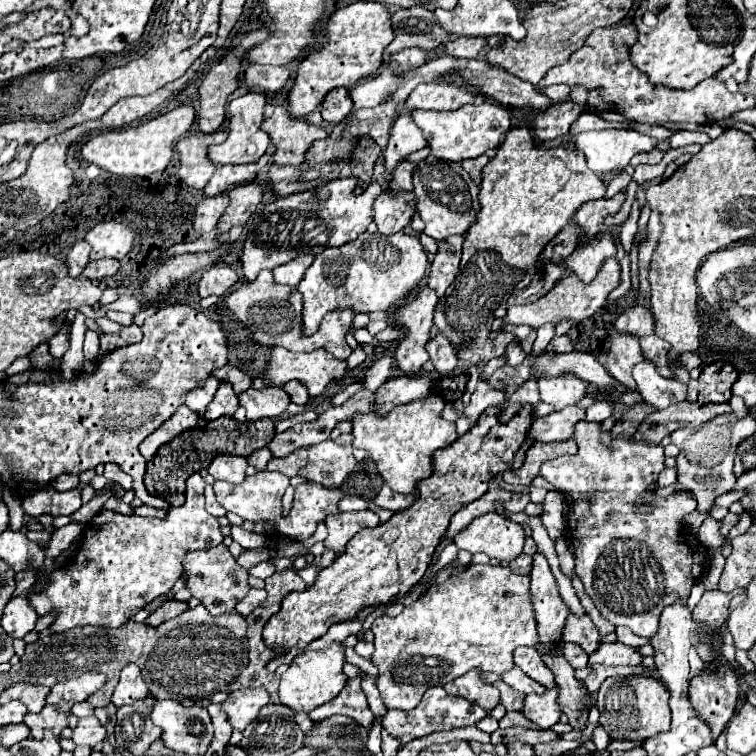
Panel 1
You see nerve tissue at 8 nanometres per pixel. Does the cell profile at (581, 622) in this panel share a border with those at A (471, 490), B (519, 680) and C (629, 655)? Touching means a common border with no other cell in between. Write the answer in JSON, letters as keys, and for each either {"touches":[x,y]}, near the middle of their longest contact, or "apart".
{"A":"apart","B":"apart","C":{"touches":[596,649]}}

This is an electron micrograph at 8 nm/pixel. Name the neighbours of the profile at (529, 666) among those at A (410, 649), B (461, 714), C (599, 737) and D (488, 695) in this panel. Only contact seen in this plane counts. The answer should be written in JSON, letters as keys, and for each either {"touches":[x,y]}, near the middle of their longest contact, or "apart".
{"A":{"touches":[519,647]},"B":"apart","C":"apart","D":"apart"}

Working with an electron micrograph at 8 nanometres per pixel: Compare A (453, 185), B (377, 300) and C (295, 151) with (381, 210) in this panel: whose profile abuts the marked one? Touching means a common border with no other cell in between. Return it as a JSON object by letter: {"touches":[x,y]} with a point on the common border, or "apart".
{"A":{"touches":[415,200]},"B":{"touches":[388,234]},"C":"apart"}

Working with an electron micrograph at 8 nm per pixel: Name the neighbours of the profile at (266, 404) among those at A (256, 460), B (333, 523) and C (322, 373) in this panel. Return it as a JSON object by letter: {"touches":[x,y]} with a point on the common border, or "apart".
{"A":"apart","B":"apart","C":{"touches":[266,386]}}

